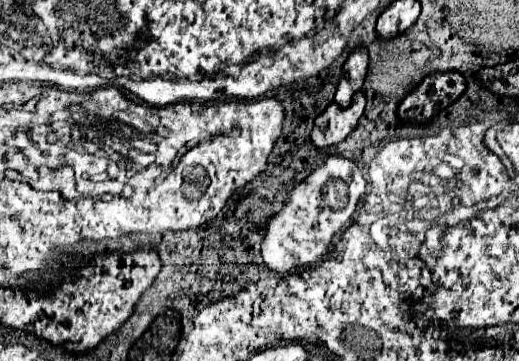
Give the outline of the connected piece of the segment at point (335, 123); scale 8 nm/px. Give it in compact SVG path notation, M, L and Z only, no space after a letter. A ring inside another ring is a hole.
M363 92L355 94L349 108L339 108L337 104L327 106L327 110L315 118L315 126L311 132L313 144L317 148L323 148L343 142L357 128L363 110L365 110Z

